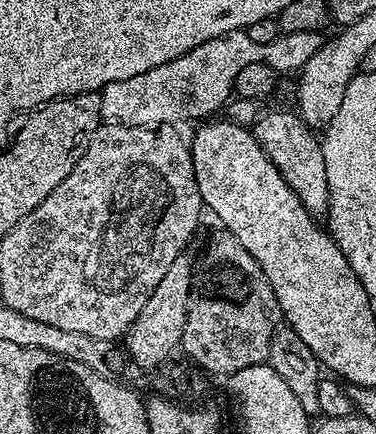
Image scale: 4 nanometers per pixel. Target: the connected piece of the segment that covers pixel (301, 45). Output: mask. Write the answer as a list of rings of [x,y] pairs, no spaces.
[[[244,29],[214,37],[214,41],[206,41],[198,45],[198,49],[190,49],[190,53],[182,53],[182,57],[174,57],[174,61],[158,65],[158,69],[106,85],[99,92],[101,120],[127,127],[163,127],[180,125],[183,119],[207,120],[233,98],[238,73],[242,73],[245,65],[265,63],[278,73],[295,72],[318,53],[324,41],[325,36],[318,31],[281,34],[279,39],[270,41],[270,45],[258,45]]]

